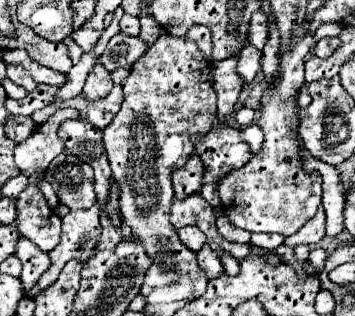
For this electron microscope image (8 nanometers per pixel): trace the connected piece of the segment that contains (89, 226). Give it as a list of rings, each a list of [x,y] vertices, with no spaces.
[[[95,203],[91,209],[69,211],[63,217],[63,231],[61,231],[59,245],[53,251],[49,251],[51,267],[47,269],[47,273],[43,273],[43,277],[27,297],[33,297],[41,289],[49,287],[69,259],[87,261],[93,255],[93,247],[97,245],[99,233],[101,233],[99,213],[101,213],[101,207],[99,203]]]

